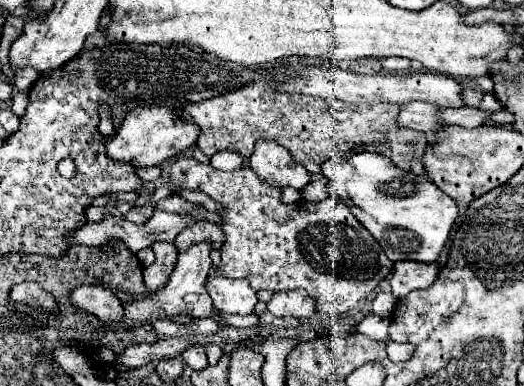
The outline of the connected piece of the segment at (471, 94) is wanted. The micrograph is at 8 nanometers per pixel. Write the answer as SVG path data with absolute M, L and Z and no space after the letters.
M467 89L467 91L461 93L463 105L467 105L467 107L477 107L479 101L481 101L481 97L483 97L483 93L479 89Z

